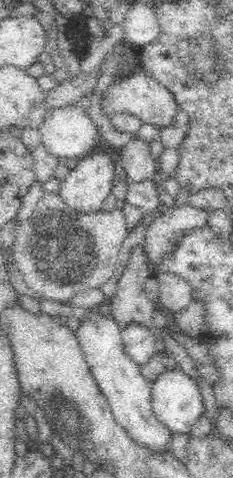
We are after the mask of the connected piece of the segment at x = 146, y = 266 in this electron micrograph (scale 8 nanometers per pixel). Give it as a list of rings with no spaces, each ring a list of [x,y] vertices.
[[[146,244],[134,245],[117,282],[116,291],[110,298],[111,313],[122,327],[136,322],[151,330],[156,329],[152,313],[157,305],[144,291],[144,280],[153,275],[153,264]]]

